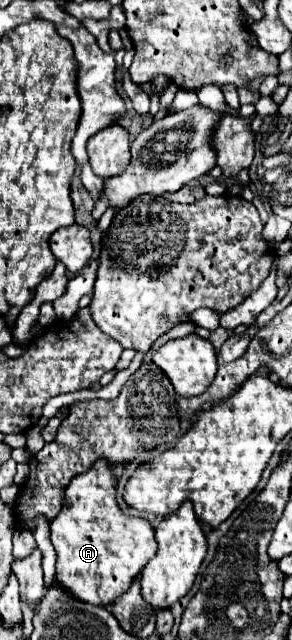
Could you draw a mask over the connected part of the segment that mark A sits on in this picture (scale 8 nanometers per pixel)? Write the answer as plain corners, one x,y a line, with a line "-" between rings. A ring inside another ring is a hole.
99,460
89,472
75,476
65,488
65,500
61,514
51,522
51,542
57,552
57,584
69,592
75,600
93,604
93,606
111,606
123,592
129,590
131,582
141,574
147,562
157,552
155,532
143,518
127,518
121,514
117,506
117,490
115,490
115,476
105,460

